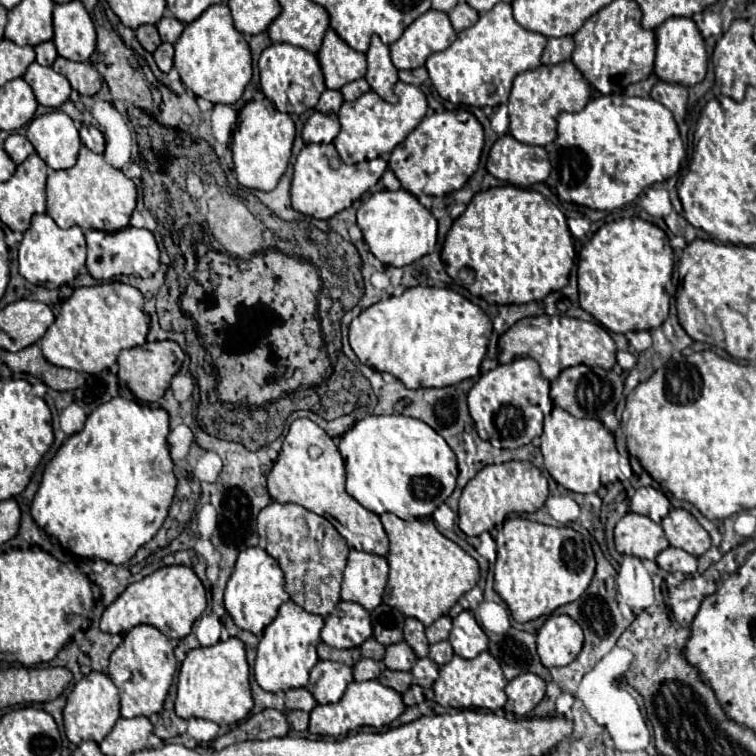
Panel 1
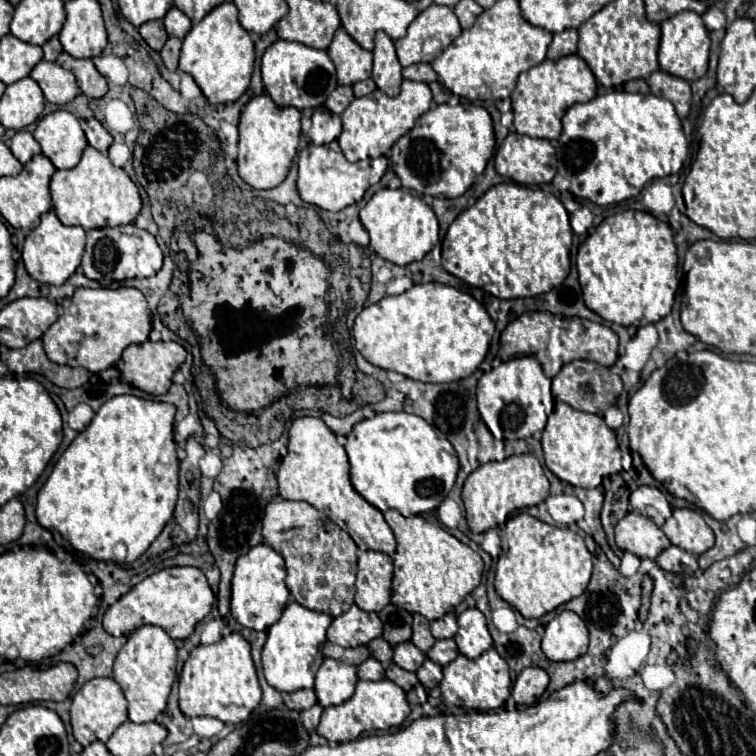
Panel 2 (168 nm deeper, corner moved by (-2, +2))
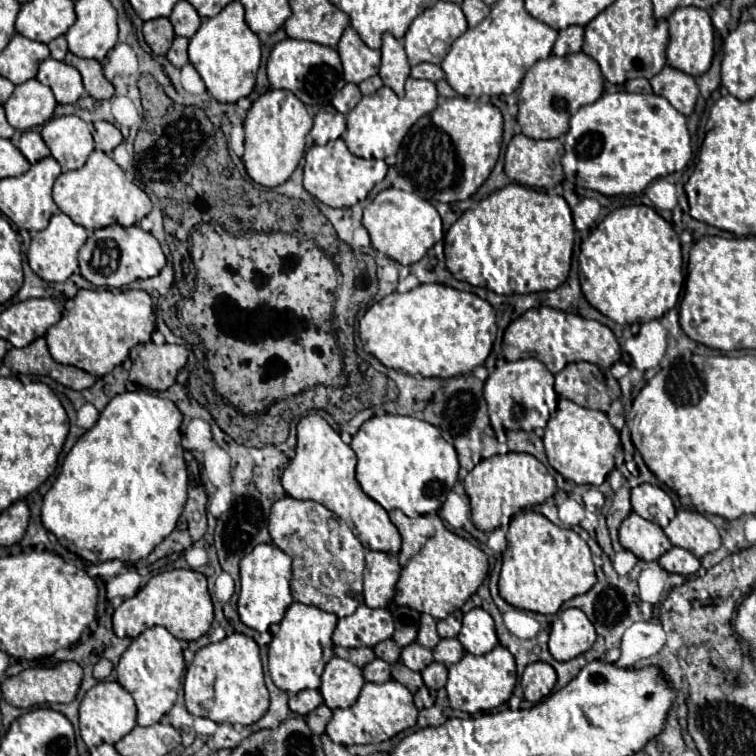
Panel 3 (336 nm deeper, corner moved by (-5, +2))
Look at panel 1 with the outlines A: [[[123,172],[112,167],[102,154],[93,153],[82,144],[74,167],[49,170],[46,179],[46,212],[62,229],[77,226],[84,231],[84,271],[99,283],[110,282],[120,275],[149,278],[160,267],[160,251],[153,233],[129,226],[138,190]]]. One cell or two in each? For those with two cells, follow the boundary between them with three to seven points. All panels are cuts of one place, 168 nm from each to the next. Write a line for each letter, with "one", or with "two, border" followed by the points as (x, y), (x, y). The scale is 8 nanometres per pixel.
A: two, border (128, 226), (112, 231), (88, 229), (84, 232)

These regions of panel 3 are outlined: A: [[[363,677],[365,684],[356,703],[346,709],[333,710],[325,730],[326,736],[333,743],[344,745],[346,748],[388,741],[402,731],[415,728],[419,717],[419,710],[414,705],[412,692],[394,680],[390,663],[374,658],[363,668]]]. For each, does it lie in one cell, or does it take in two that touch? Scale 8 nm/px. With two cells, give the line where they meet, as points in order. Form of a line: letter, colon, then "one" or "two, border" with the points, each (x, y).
A: two, border (392, 678), (383, 682), (365, 682)

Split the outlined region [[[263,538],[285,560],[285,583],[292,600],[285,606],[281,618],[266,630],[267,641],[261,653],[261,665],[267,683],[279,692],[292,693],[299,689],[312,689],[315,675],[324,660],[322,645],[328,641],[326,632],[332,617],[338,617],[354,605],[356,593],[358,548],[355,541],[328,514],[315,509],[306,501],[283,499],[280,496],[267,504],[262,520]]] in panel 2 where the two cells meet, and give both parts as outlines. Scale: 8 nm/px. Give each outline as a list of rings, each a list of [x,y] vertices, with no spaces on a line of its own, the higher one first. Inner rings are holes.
[[[277,496],[274,501],[267,504],[262,524],[264,542],[267,542],[285,560],[285,583],[291,593],[292,600],[297,601],[307,609],[325,613],[331,618],[342,615],[354,605],[359,550],[355,541],[339,525],[331,521],[328,514],[315,509],[306,501],[287,500]]]
[[[290,600],[279,621],[266,630],[267,641],[262,648],[263,674],[271,687],[286,693],[313,688],[315,675],[324,660],[322,645],[328,641],[326,632],[331,621],[329,615],[307,609],[297,601]]]

